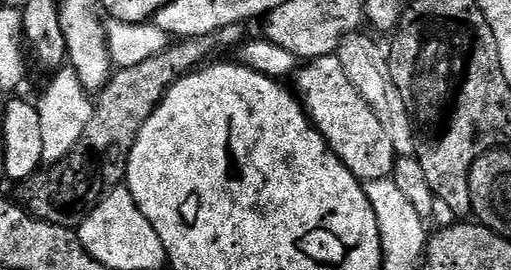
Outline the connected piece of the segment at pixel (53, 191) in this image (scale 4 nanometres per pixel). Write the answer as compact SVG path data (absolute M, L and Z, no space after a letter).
M236 25L220 28L208 36L184 38L140 64L115 69L104 89L97 95L92 120L88 120L88 128L84 128L84 136L80 136L76 148L72 148L64 160L47 165L33 178L21 183L19 190L22 191L16 195L17 201L33 217L50 222L53 226L81 226L83 220L102 201L107 190L125 183L128 160L136 144L136 136L140 136L140 128L144 128L148 116L152 116L154 109L162 103L171 84L178 82L185 74L193 74L209 59L206 58L209 54L217 50L230 52L243 45L242 30L241 25Z

